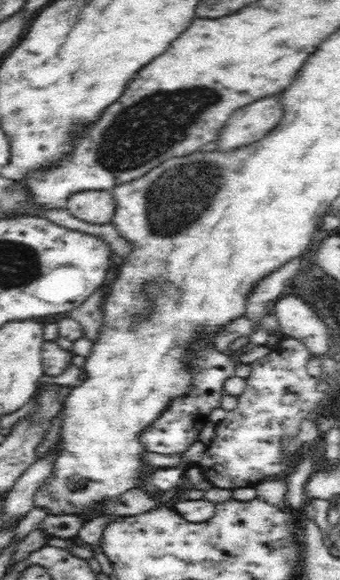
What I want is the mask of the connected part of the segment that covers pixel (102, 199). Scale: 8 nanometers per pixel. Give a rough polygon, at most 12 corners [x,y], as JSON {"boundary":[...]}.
{"boundary":[[112,191],[71,194],[68,212],[93,225],[112,223]]}

